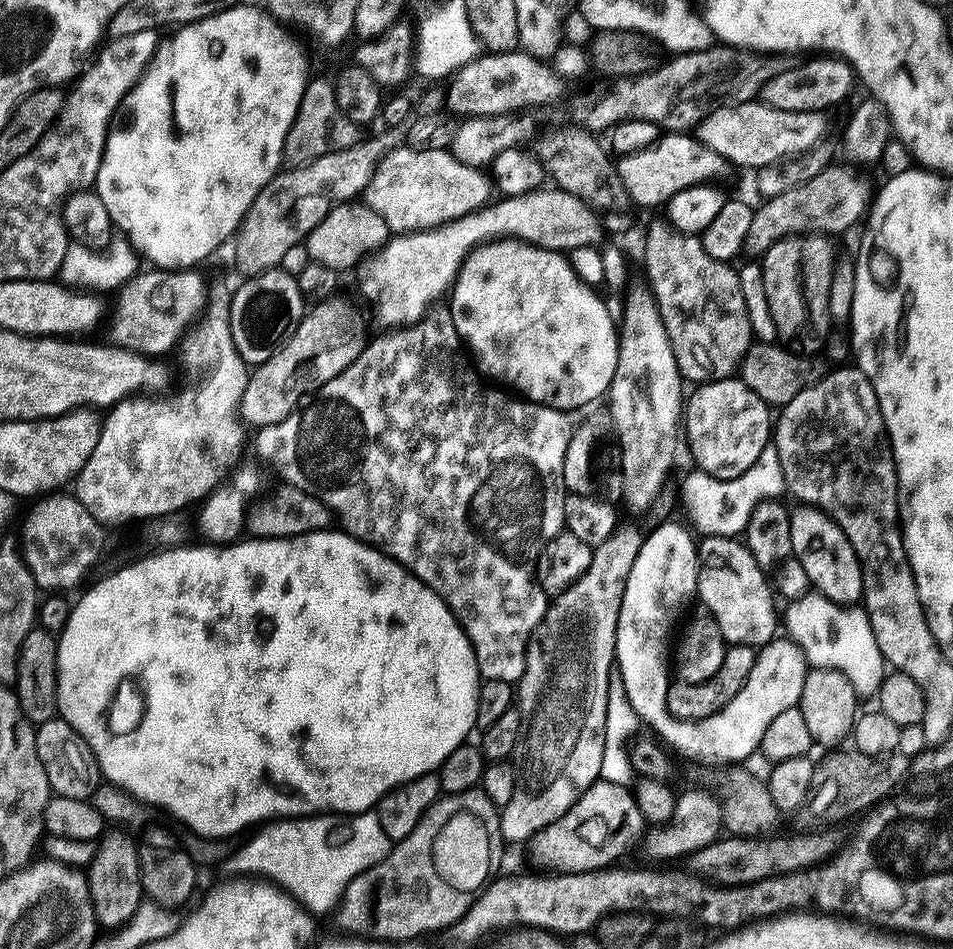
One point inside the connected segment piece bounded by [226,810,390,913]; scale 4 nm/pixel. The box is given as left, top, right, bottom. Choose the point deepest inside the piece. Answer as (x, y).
(315, 858)

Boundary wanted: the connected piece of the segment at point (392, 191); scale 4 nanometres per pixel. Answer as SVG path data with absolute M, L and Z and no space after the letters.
M403 146L404 148L396 148L393 152L385 151L381 155L379 163L376 168L372 171L372 177L370 177L367 188L364 189L362 193L363 203L366 204L373 212L376 212L381 218L386 222L389 233L392 234L413 234L416 232L422 232L425 230L431 230L433 228L440 227L441 224L446 224L450 220L455 220L457 216L467 216L468 213L474 212L485 207L485 204L489 201L488 197L488 184L490 188L490 180L487 175L481 169L471 168L466 166L462 162L458 162L454 157L452 157L449 151L442 148L422 148L415 149L411 146Z

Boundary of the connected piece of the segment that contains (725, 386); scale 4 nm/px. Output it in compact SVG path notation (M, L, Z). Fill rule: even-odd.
M739 378L710 380L691 389L692 397L687 397L682 408L682 428L688 431L688 448L696 459L695 467L701 472L716 476L720 480L738 478L754 462L760 459L765 448L770 444L770 433L774 428L773 417L768 417L769 405L758 394L751 392Z

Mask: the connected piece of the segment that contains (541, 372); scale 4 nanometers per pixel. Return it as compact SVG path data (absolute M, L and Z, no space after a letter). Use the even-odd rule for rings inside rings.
M496 238L491 242L484 242L472 249L464 257L464 263L460 266L460 271L456 273L455 281L450 289L452 296L452 324L455 335L459 336L465 345L468 344L484 359L484 364L492 368L496 364L496 348L500 351L500 356L504 359L504 376L510 383L516 384L515 391L523 394L534 404L544 404L547 408L563 408L573 410L580 408L583 404L588 404L591 400L603 397L612 386L614 370L618 362L618 328L612 325L612 316L608 313L608 308L596 297L597 289L580 279L580 275L572 268L572 261L567 255L559 251L552 251L548 248L541 248L538 244L521 242L516 238Z

